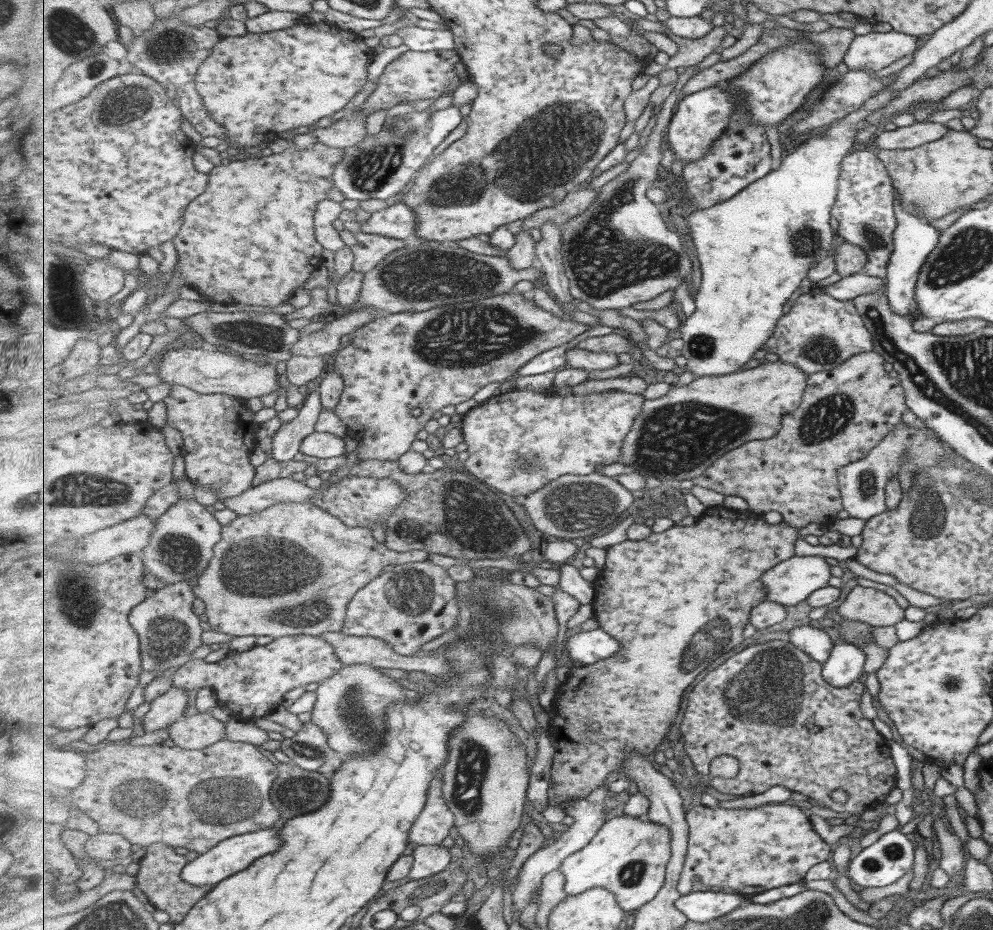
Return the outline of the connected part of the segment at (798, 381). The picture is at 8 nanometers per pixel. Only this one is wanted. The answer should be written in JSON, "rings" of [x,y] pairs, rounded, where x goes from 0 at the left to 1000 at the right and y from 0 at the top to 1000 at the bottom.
{"rings":[[[782,388],[734,403],[701,405],[692,414],[680,414],[668,427],[653,429],[630,470],[626,495],[634,505],[667,516],[698,516],[707,512],[730,488],[758,473],[779,471],[791,448],[808,437],[814,402],[798,390]]]}

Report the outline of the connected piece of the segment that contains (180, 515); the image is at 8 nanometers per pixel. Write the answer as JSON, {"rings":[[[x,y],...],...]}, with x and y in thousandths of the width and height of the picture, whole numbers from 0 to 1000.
{"rings":[[[181,535],[159,557],[150,586],[143,592],[147,612],[169,629],[193,626],[211,612],[212,603],[218,598],[218,586],[225,578],[226,567],[220,561],[216,551],[211,549],[211,545],[201,542],[197,537],[189,539]]]}

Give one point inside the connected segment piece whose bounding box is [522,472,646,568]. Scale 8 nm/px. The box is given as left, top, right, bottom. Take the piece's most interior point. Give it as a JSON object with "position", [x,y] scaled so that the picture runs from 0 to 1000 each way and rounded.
{"position":[581,545]}

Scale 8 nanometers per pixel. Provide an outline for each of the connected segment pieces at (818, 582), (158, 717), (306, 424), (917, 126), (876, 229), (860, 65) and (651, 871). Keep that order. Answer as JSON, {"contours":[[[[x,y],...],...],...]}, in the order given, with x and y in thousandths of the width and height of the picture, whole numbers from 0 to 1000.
{"contours":[[[[802,598],[771,615],[767,625],[775,633],[776,647],[796,653],[834,630],[834,622],[834,604],[828,598]]],[[[173,738],[167,746],[158,751],[152,757],[152,763],[144,773],[145,785],[159,787],[163,783],[170,783],[185,771],[191,757],[191,743],[186,740]]],[[[313,414],[313,422],[303,444],[292,456],[286,456],[275,472],[275,490],[282,497],[292,497],[302,489],[306,472],[319,463],[326,441],[322,415]]],[[[920,132],[900,141],[885,141],[879,151],[883,161],[916,161],[947,151],[957,141],[951,133]]],[[[874,160],[862,162],[852,168],[848,177],[847,189],[845,189],[844,214],[839,224],[840,235],[844,238],[844,254],[848,254],[852,260],[866,266],[873,275],[872,284],[868,292],[874,297],[885,297],[891,299],[892,287],[895,283],[896,274],[900,269],[899,251],[902,246],[902,230],[900,230],[900,204],[896,190],[894,189],[890,175],[882,169],[882,163]]],[[[900,32],[861,38],[849,67],[858,76],[885,76],[919,58],[923,53],[923,42]]],[[[622,876],[614,881],[588,914],[577,918],[565,937],[570,942],[570,959],[576,963],[597,955],[611,955],[621,961],[628,978],[641,980],[664,962],[672,947],[672,933],[678,924],[677,894],[647,877]]]]}

